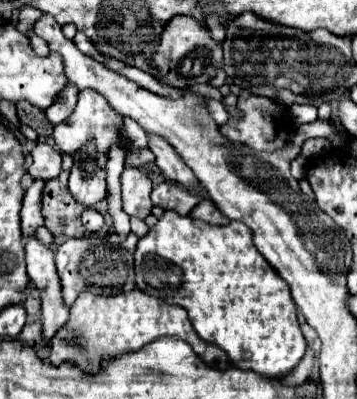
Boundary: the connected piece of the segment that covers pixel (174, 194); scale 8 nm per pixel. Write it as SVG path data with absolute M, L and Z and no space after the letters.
M167 180L162 181L160 185L156 185L152 190L152 203L162 207L162 209L170 209L176 211L178 215L188 215L190 209L202 199L200 193L194 191L186 191L184 187L176 185L176 183L168 183Z

